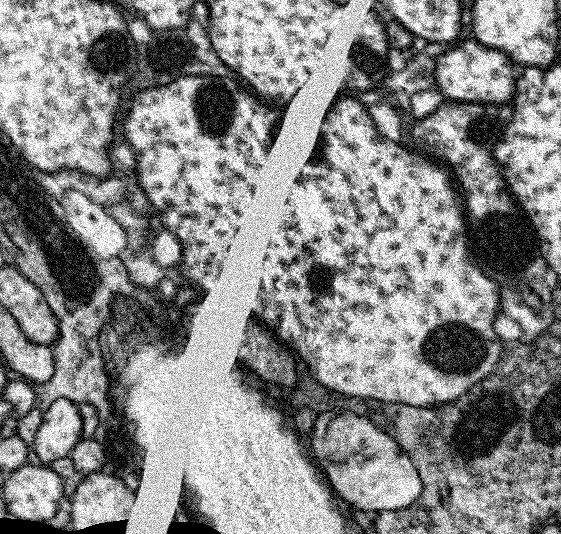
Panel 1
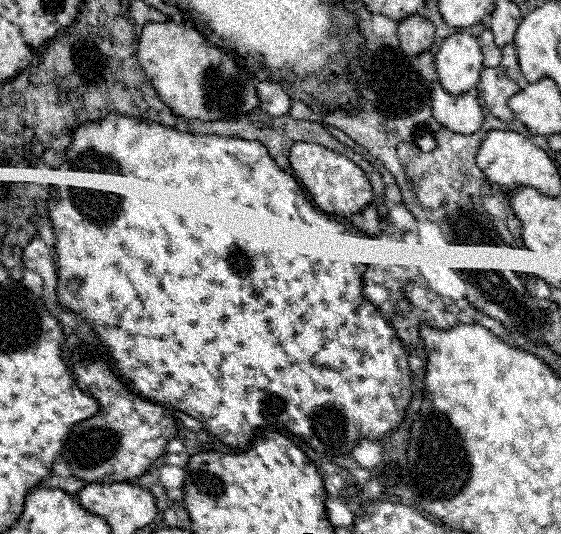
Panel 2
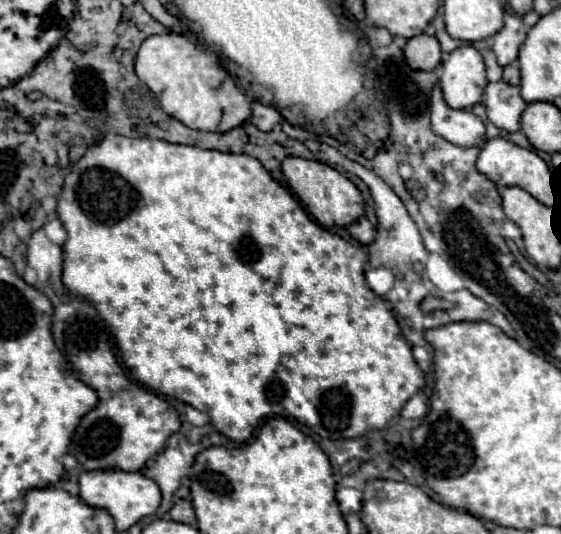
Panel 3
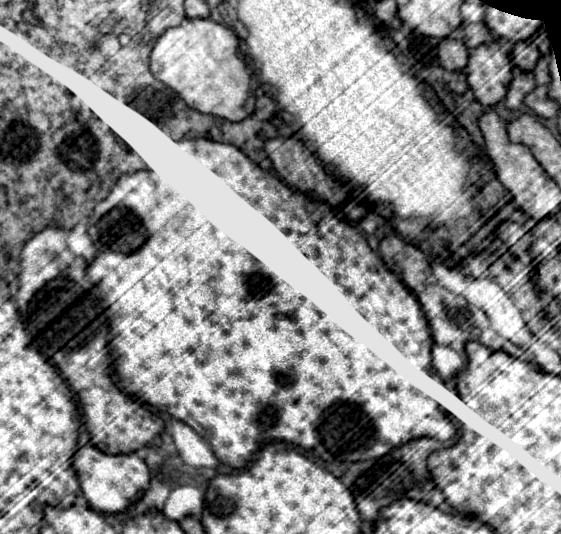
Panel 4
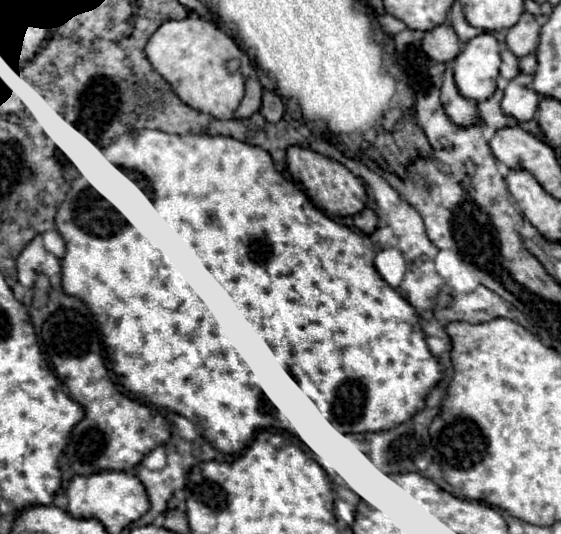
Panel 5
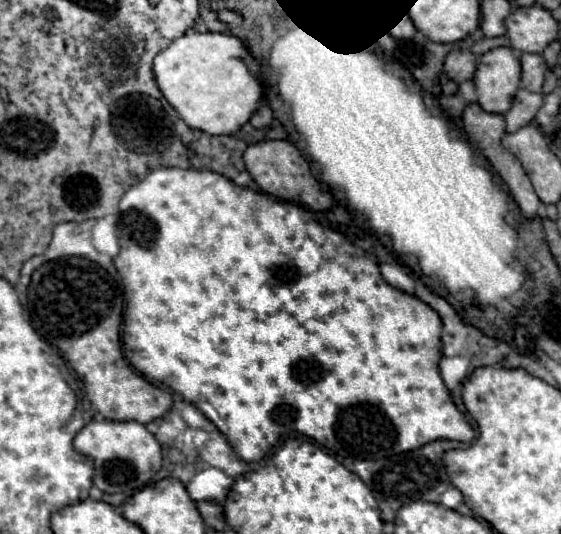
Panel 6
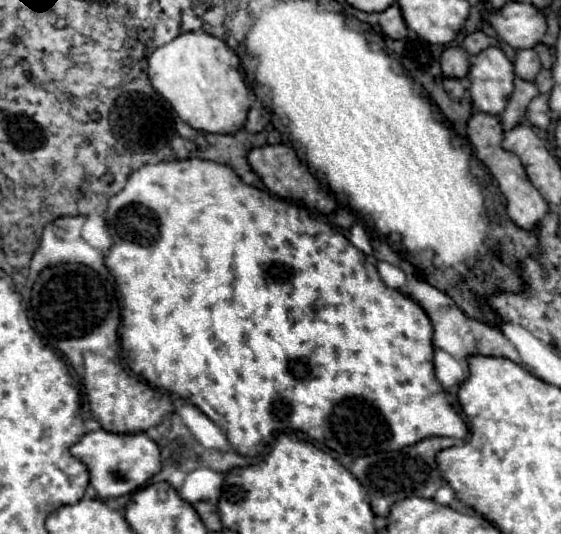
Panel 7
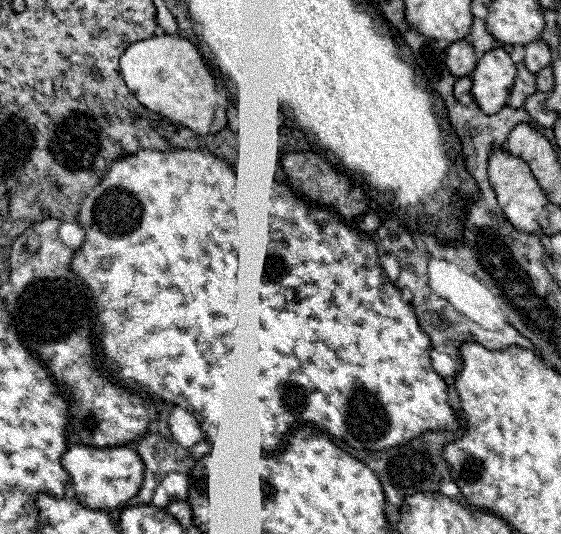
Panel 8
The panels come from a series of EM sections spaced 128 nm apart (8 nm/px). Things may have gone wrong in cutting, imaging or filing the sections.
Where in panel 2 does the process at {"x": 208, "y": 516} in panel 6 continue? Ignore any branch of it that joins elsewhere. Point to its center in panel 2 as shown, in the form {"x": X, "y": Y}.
{"x": 176, "y": 516}

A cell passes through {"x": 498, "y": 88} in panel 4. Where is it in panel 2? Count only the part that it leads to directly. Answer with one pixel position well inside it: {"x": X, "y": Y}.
{"x": 460, "y": 61}

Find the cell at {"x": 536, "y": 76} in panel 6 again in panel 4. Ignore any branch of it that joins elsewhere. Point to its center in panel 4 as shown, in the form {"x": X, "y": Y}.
{"x": 526, "y": 53}

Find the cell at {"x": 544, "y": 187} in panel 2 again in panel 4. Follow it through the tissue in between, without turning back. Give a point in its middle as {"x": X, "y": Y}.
{"x": 548, "y": 151}

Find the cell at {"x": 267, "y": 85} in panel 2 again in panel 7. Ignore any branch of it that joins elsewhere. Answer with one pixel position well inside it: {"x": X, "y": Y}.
{"x": 258, "y": 118}

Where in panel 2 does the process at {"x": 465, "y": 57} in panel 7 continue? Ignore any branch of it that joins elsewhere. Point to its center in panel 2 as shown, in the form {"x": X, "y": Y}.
{"x": 416, "y": 34}

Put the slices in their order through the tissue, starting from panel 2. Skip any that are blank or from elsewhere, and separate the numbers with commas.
2, 3, 5, 1, 8, 4, 7, 6

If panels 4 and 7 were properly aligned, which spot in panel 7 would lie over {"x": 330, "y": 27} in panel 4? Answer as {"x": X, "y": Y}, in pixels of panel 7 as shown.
{"x": 325, "y": 34}

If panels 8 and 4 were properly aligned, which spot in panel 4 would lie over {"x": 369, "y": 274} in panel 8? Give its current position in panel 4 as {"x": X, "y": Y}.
{"x": 363, "y": 265}

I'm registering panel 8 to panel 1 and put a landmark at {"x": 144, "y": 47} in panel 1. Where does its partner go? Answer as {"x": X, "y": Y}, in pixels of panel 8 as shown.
{"x": 436, "y": 469}

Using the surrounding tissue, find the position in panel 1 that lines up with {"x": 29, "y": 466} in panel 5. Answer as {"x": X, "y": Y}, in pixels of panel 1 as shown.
{"x": 547, "y": 108}

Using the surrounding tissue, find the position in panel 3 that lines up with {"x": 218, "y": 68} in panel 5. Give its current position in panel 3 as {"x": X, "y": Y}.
{"x": 200, "y": 85}

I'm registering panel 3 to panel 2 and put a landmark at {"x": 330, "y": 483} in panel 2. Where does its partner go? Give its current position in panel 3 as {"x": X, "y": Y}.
{"x": 332, "y": 463}

